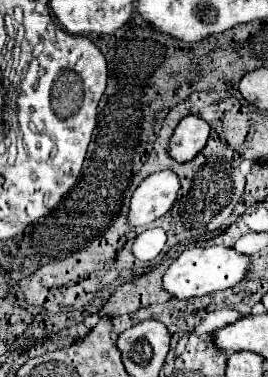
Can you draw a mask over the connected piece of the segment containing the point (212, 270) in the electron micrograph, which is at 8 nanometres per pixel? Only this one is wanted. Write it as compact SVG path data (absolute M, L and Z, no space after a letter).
M225 246L189 248L183 254L179 254L175 262L167 268L163 276L163 288L179 300L213 294L217 290L231 288L239 280L243 280L247 274L247 266L249 266L249 258L243 254L237 254L233 248L225 248Z

